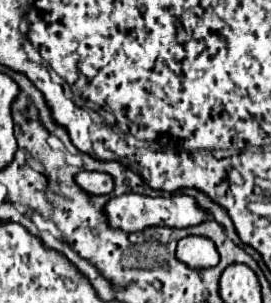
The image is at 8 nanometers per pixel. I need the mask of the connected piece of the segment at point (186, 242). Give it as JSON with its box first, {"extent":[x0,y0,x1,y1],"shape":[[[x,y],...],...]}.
{"extent":[177,235,219,269],"shape":[[[189,235],[179,241],[177,259],[195,269],[215,267],[219,263],[219,253],[215,243],[209,237],[201,237],[201,241],[197,237],[199,235]]]}

